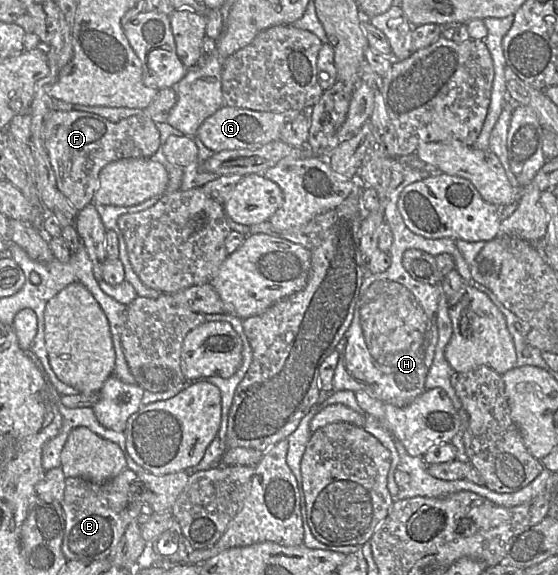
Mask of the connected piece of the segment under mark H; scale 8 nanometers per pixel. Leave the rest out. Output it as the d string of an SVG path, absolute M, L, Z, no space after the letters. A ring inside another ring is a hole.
M370 154L353 178L354 182L359 180L364 188L372 188L377 192L379 205L385 207L385 222L391 228L393 243L389 250L389 268L382 273L368 274L365 277L352 322L336 346L339 360L333 377L333 391L364 391L382 402L404 407L426 390L425 380L439 338L438 311L442 290L440 285L430 285L412 278L403 266L403 254L408 249L419 249L434 257L447 253L453 257L455 266L458 266L458 256L462 256L470 267L486 244L484 241L429 239L408 229L397 207L399 196L405 187L430 175L427 171L399 161L398 158ZM388 169L401 173L403 181L384 200L384 188L380 183L382 174Z

